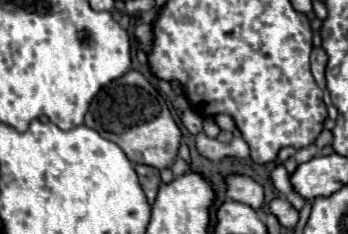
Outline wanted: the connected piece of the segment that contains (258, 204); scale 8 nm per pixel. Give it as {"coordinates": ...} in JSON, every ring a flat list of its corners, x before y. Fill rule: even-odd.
{"coordinates":[[227,174,225,176,225,184,227,184,227,196,231,200,243,202,251,208,255,208,257,212,263,210,263,188,249,176,245,174]]}

